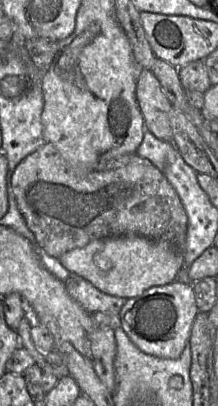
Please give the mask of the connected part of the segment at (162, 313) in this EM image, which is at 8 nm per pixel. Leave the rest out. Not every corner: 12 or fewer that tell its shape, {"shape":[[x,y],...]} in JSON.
{"shape":[[174,280],[126,299],[119,326],[142,352],[177,359],[198,312]]}

